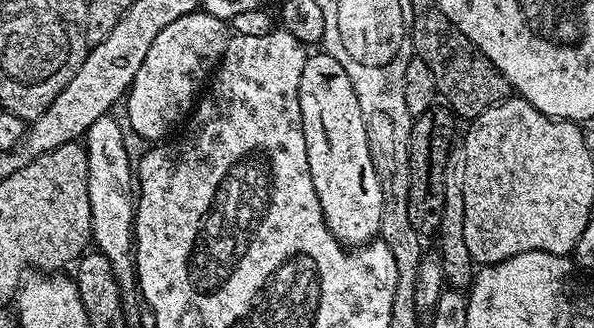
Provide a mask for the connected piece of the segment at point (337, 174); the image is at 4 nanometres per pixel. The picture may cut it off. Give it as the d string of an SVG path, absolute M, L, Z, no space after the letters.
M324 53L310 54L303 65L303 77L299 77L299 109L303 113L303 137L307 141L307 165L311 169L311 181L315 181L315 193L323 209L327 229L349 249L361 249L378 238L383 217L383 189L379 189L379 177L371 161L371 149L367 141L367 129L363 125L363 113L359 113L359 101L351 77L335 57Z

